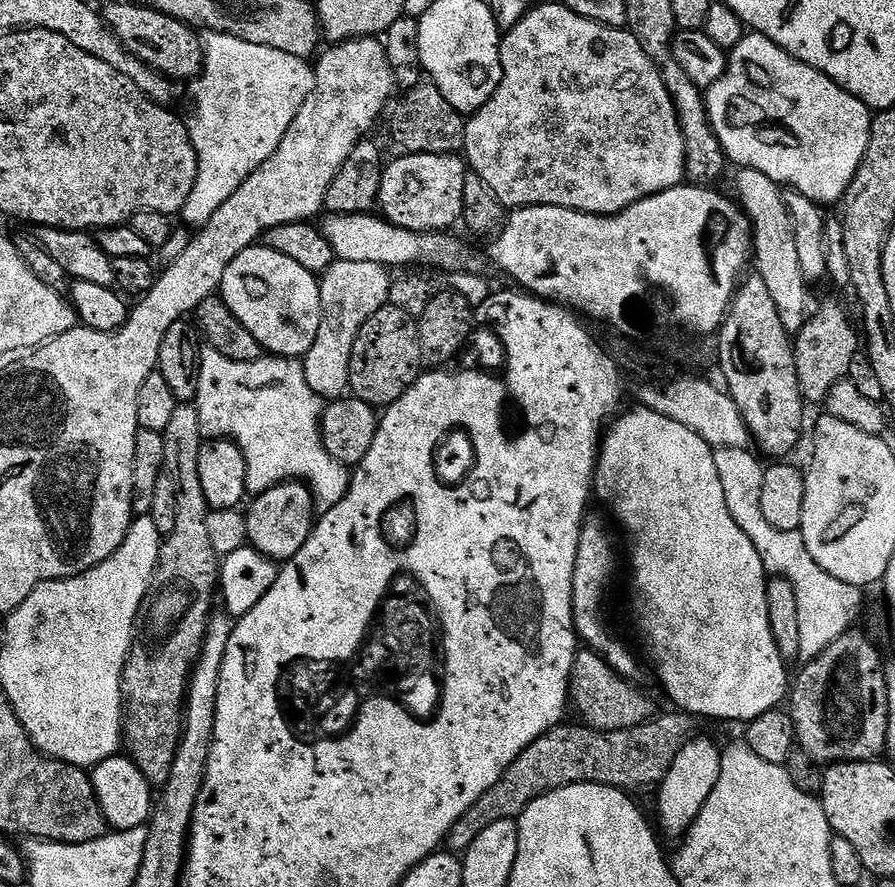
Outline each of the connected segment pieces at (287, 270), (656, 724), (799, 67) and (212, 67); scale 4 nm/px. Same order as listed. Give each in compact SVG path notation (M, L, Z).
M263 246L242 250L220 283L219 295L226 306L258 338L265 353L285 358L302 358L314 346L320 325L320 280L298 266L294 258Z
M672 710L669 716L662 716L649 720L647 724L622 732L598 732L595 728L587 727L580 722L575 722L576 724L565 722L560 727L542 734L542 738L538 738L538 742L530 745L509 766L504 777L490 790L486 790L486 794L482 794L482 798L478 798L478 802L474 802L474 806L470 810L466 810L466 814L450 830L446 841L447 851L453 854L467 852L474 842L474 838L478 838L478 834L482 834L482 830L494 826L494 822L499 820L516 820L526 810L526 806L530 806L532 800L559 788L575 784L605 784L611 788L633 790L632 788L648 788L651 784L652 787L659 785L670 770L674 758L678 758L678 750L682 750L682 746L693 739L695 732L692 731L698 724L697 717L689 716L688 713L679 710Z
M747 33L742 42L731 49L727 70L705 91L705 100L708 122L731 163L759 170L776 184L800 192L821 206L843 199L869 145L871 109L821 71L806 66L760 33Z
M213 32L204 40L204 71L191 81L192 117L187 117L188 133L198 158L198 178L194 182L194 190L190 190L190 198L186 198L186 206L182 219L188 224L203 226L214 218L218 206L254 174L278 150L282 138L286 138L286 130L290 130L290 122L298 118L298 110L302 110L302 102L314 90L316 69L308 60L298 58L294 54L282 54L282 50L274 50L270 46L254 46L254 42L242 42L242 38L234 38L230 34Z

